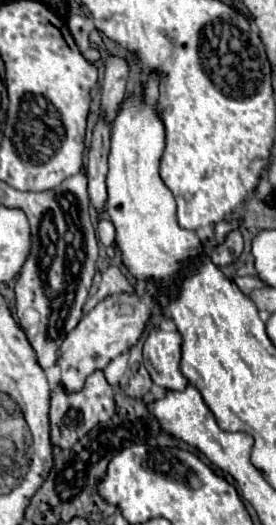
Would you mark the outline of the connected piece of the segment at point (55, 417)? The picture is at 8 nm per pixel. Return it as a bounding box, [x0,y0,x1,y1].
[50,371,114,449]

